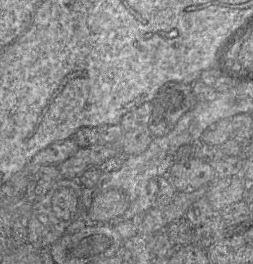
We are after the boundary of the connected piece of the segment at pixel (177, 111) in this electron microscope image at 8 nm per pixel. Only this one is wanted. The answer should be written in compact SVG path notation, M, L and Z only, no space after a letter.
M169 82L163 85L152 100L152 113L147 124L151 135L166 135L195 103L192 84Z

